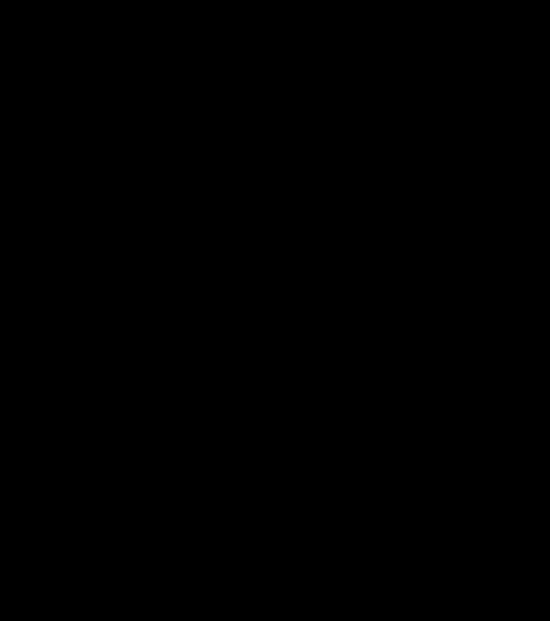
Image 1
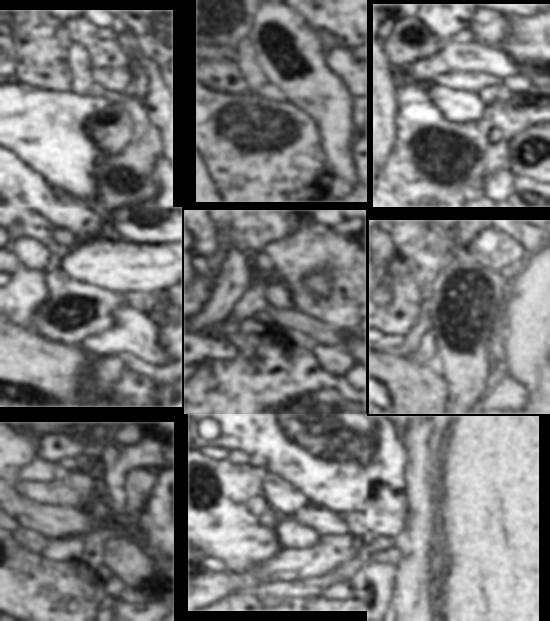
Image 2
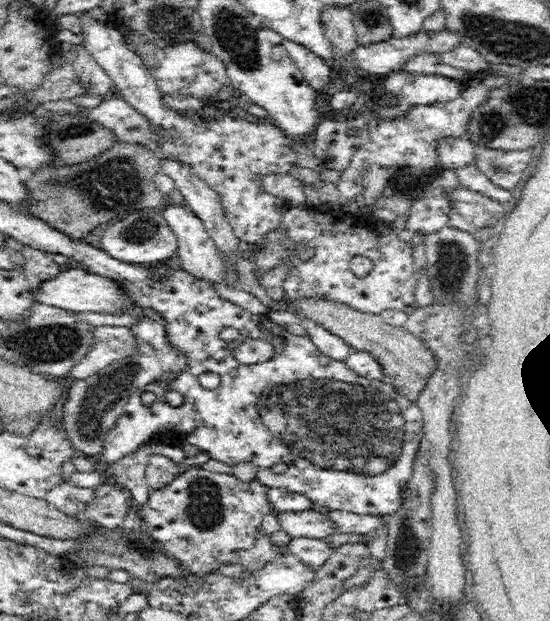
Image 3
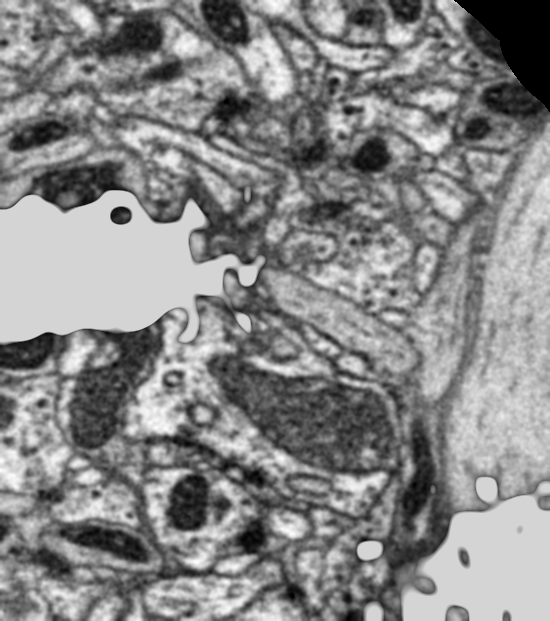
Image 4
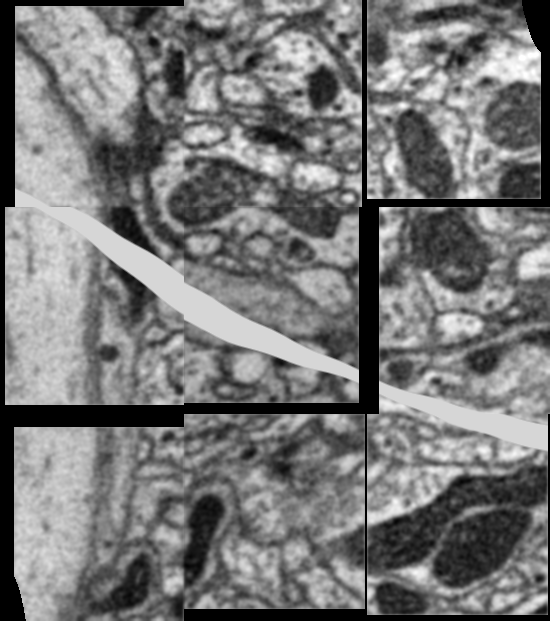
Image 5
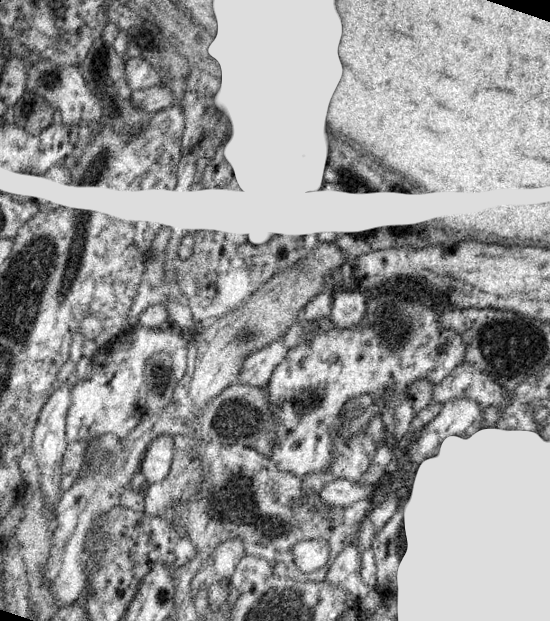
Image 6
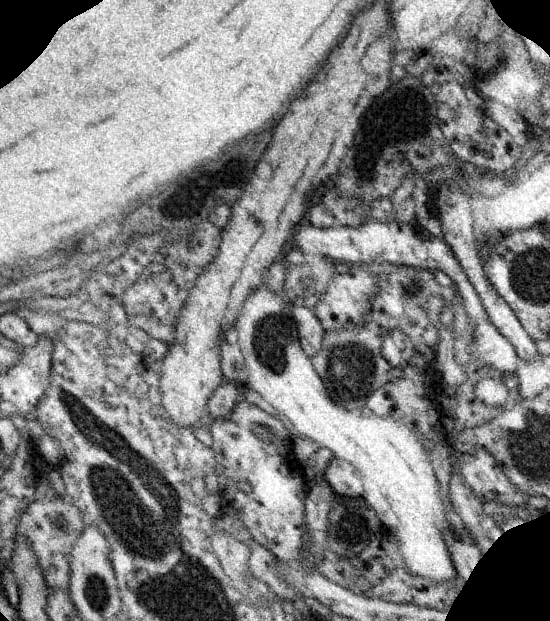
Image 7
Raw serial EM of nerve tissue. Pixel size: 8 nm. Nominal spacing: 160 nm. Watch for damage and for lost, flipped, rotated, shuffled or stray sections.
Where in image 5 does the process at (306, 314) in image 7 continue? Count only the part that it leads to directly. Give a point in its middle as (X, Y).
(331, 290)

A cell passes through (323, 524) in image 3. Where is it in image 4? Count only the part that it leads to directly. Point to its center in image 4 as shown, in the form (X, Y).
(284, 522)

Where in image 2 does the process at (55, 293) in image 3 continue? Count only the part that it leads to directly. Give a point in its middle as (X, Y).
(116, 266)

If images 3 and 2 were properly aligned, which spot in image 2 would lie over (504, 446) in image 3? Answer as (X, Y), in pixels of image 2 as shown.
(478, 469)

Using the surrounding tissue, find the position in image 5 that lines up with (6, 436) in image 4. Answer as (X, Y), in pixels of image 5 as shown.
(502, 96)

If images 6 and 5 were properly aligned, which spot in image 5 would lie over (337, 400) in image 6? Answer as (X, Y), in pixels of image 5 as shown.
(305, 198)

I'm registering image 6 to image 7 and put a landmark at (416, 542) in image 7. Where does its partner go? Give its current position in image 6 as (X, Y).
(133, 560)

